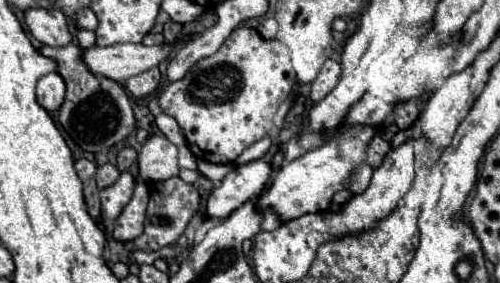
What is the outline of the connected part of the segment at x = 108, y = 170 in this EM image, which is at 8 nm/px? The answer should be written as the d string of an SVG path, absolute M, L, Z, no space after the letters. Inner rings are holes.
M114 164L98 166L98 170L96 170L96 184L98 184L98 188L108 188L110 184L116 182L118 176L120 176L120 172L116 170Z

